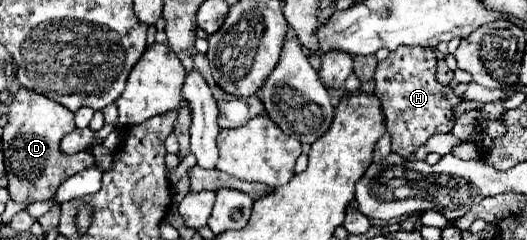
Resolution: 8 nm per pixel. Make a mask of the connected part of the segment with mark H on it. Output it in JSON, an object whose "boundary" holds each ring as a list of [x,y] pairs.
{"boundary":[[[397,47],[395,51],[389,53],[387,59],[377,63],[375,69],[375,95],[379,95],[381,105],[383,105],[383,113],[385,113],[385,125],[387,131],[391,135],[391,151],[401,155],[403,159],[409,159],[411,153],[415,153],[431,135],[435,133],[449,133],[455,125],[455,117],[453,117],[453,107],[461,101],[453,89],[443,87],[437,79],[435,79],[435,51],[429,47]]]}

